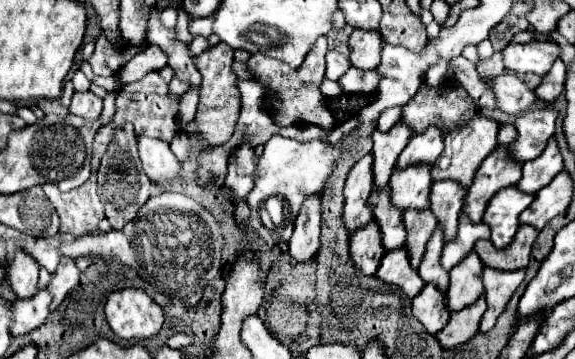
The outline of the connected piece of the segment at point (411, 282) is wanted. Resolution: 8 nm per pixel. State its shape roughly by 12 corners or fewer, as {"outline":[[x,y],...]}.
{"outline":[[407,248],[387,252],[377,278],[409,298],[425,286],[407,260]]}

